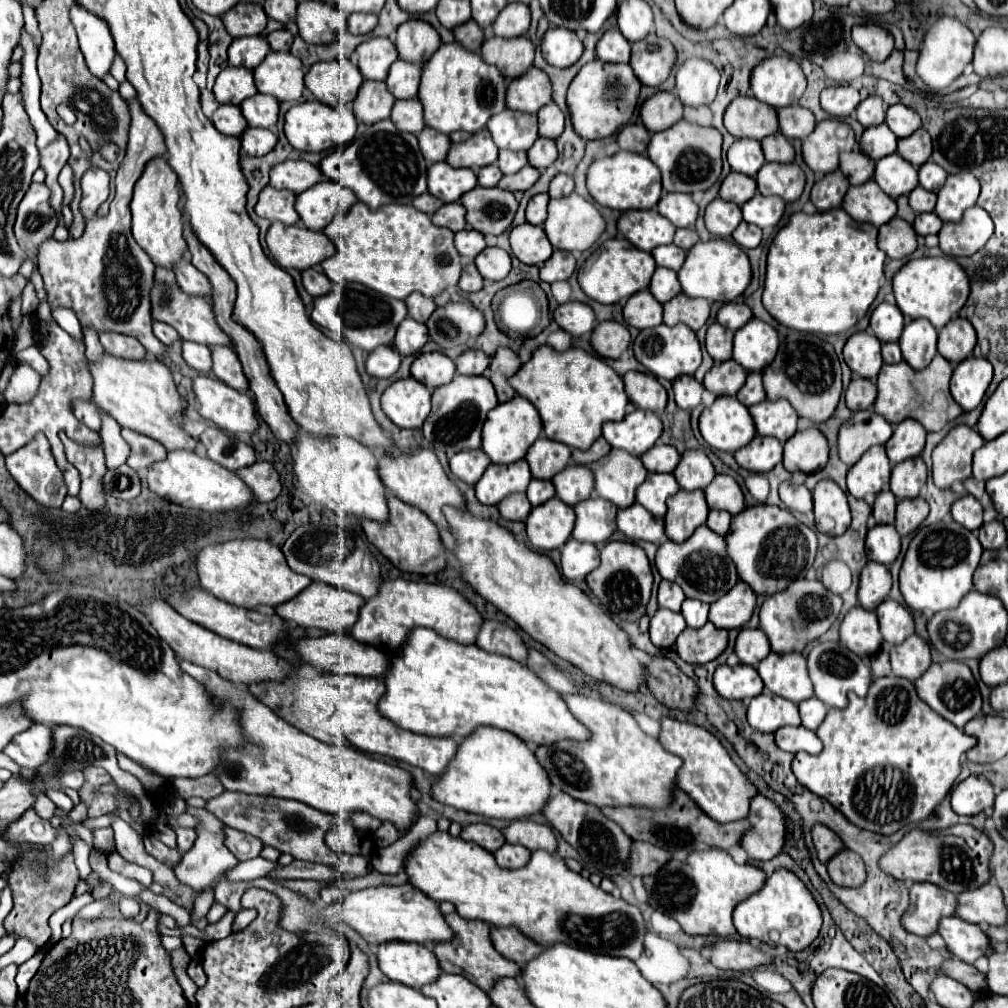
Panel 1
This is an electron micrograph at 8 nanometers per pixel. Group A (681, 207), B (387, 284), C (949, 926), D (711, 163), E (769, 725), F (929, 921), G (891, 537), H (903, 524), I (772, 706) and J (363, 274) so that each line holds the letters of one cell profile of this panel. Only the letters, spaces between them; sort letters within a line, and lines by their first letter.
A
B J
C
D
E I
F
G
H

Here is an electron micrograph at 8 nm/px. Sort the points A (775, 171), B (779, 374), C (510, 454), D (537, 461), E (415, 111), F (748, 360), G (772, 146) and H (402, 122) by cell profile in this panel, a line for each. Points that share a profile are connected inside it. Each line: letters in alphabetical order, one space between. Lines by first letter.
A
B
C
D
E H
F
G

